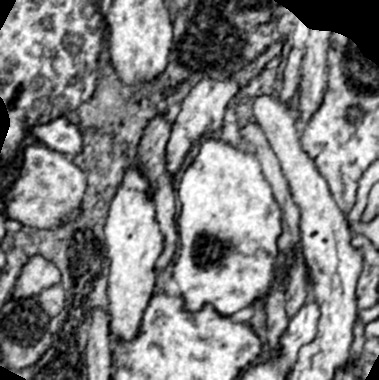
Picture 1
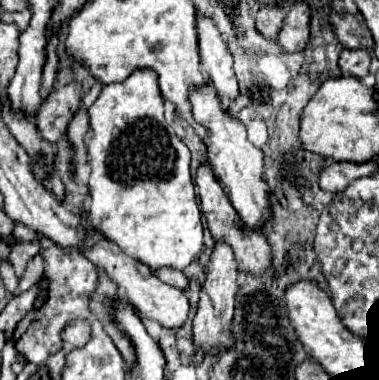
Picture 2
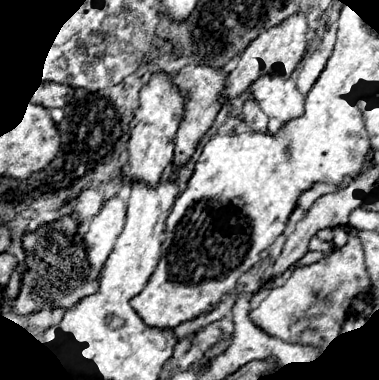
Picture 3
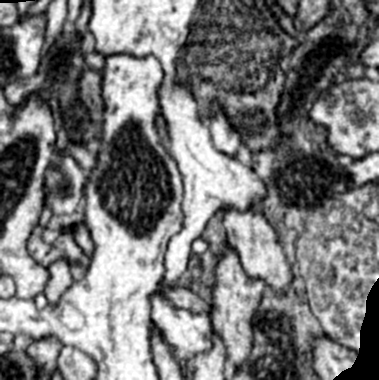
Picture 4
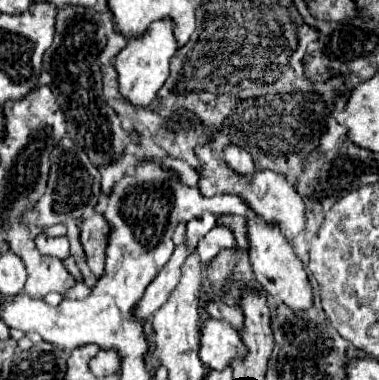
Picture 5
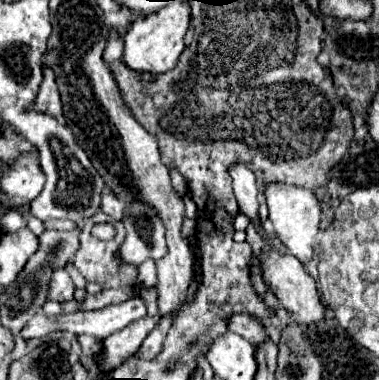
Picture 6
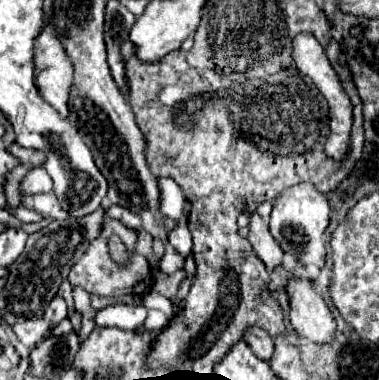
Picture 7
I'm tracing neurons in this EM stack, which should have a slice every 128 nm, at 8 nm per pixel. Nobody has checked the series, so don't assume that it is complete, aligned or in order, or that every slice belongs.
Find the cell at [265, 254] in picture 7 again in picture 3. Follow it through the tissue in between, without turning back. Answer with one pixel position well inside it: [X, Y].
[104, 228]

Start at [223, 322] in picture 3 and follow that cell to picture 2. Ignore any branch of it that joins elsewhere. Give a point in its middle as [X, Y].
[53, 117]

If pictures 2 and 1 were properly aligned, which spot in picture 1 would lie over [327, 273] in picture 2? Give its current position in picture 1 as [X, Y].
[107, 52]

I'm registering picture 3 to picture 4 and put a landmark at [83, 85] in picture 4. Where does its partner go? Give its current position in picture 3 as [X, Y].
[194, 333]

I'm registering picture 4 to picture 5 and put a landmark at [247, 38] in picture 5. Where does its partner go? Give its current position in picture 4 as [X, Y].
[238, 40]

